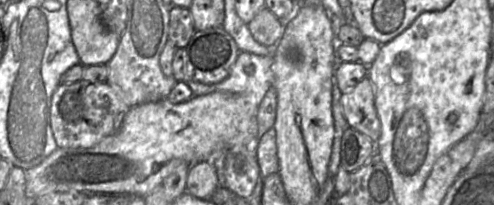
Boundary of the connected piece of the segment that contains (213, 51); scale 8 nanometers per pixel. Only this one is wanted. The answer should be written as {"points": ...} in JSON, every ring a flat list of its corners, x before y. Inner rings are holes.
{"points":[[220,27,195,31,186,46,186,80,203,84,223,81,240,52,233,38]]}

